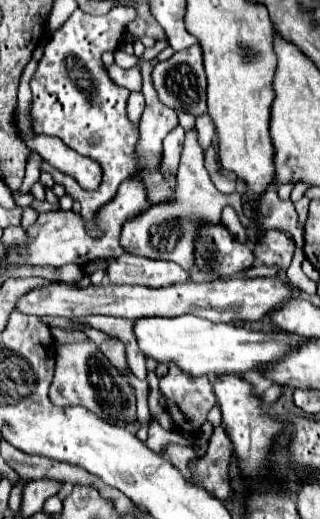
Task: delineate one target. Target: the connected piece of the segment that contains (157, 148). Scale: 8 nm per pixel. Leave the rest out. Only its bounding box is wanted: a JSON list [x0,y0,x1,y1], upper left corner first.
[138,60,178,168]

